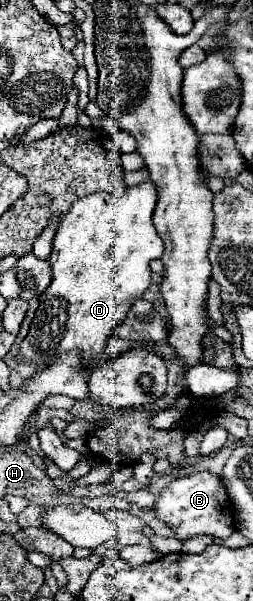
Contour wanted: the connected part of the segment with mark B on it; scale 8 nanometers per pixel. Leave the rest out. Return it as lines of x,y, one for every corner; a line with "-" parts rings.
200,471
188,477
178,477
172,483
168,483
160,491
154,503
154,513
156,513
156,519
172,527
172,531
176,533
176,539
180,541
186,541
196,535
226,539
236,531
234,517
232,517
232,503
224,489
224,483
218,475
210,471

